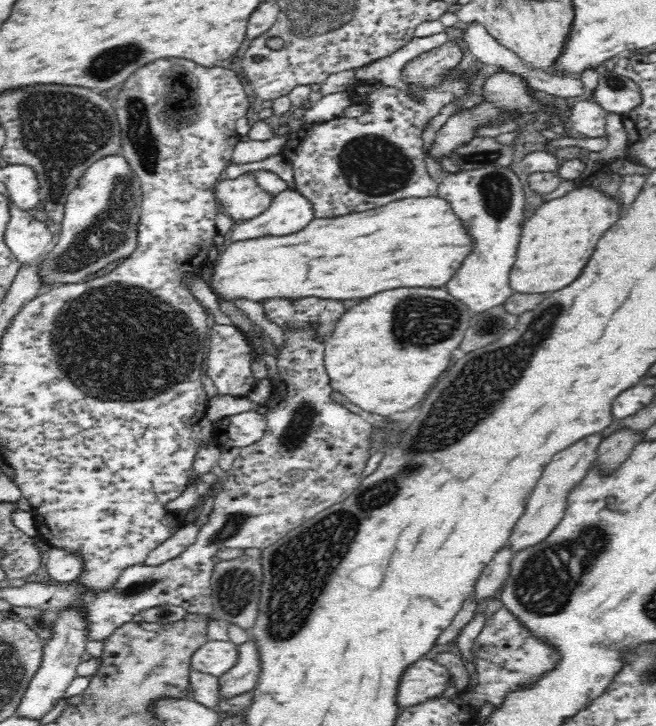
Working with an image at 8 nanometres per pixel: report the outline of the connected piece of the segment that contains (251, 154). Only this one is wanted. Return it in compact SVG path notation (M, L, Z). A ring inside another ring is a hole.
M289 135L274 137L266 142L256 142L248 138L241 138L233 148L232 163L248 164L264 160L269 156L282 153L285 150Z

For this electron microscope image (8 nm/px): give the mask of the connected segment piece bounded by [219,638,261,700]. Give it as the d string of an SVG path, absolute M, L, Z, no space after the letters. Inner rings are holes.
M249 638L238 646L239 659L235 667L219 677L219 698L230 700L256 688L260 674L260 659L257 646Z

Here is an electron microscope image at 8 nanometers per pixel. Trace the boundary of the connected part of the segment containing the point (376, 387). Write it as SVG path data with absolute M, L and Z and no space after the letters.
M398 288L390 292L378 292L342 316L333 334L324 340L323 357L330 386L332 390L344 394L352 404L362 408L370 418L371 414L392 416L396 412L408 412L402 416L414 416L412 406L426 398L426 392L432 388L436 378L450 366L450 353L458 348L472 318L468 307L453 299L444 288Z

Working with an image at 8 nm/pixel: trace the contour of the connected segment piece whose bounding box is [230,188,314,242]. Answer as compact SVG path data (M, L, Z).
M294 188L274 195L272 204L262 214L232 226L231 240L256 240L264 236L290 236L314 220L312 205Z

